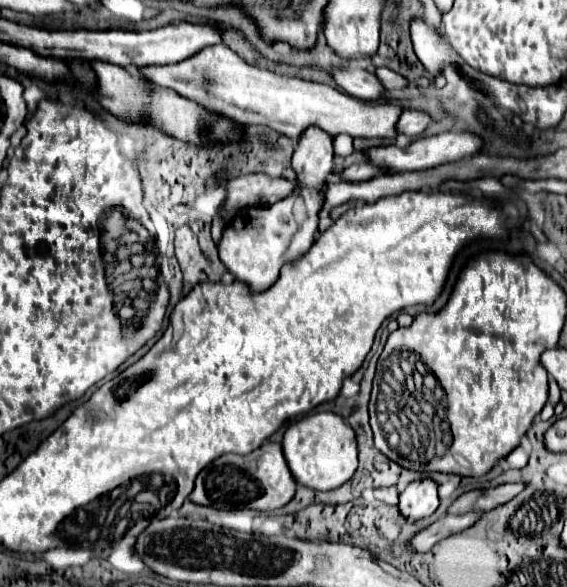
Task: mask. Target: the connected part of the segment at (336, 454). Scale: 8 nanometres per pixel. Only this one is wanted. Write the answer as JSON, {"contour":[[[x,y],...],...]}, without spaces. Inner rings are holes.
{"contour":[[[308,413],[290,423],[284,433],[282,449],[294,479],[310,489],[328,491],[346,483],[358,467],[356,433],[338,413]]]}

